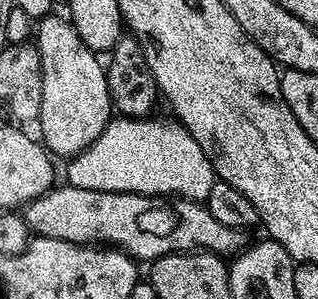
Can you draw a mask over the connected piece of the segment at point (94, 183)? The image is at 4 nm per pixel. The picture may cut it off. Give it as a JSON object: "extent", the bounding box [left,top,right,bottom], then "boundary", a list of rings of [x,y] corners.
{"extent":[65,117,216,203],"boundary":[[[115,117],[88,149],[65,163],[65,181],[92,192],[173,196],[205,203],[216,175],[208,156],[204,156],[204,148],[177,121],[150,121]]]}

